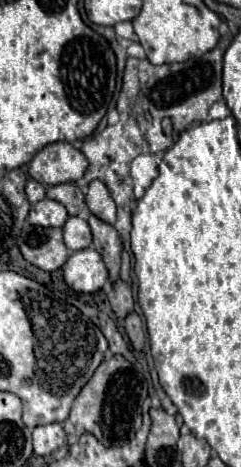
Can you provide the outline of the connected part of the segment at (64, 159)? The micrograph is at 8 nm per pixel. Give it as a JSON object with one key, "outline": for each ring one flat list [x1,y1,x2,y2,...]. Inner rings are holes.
{"outline":[[57,141,43,147,29,163,29,175,43,185,77,181,87,169,87,157,71,143]]}

